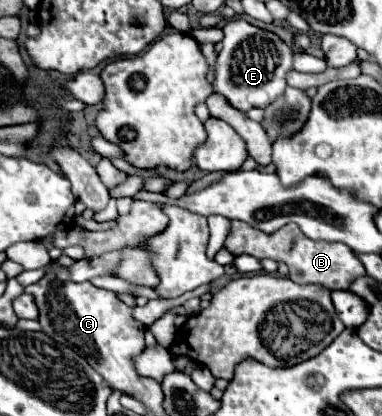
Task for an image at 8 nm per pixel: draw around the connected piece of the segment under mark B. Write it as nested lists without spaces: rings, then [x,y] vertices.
[[[230,220],[230,234],[224,242],[224,248],[232,254],[232,256],[240,256],[240,254],[250,254],[258,260],[270,258],[276,262],[284,262],[290,268],[290,278],[298,284],[318,284],[326,290],[348,290],[348,284],[360,276],[366,274],[362,262],[358,262],[358,258],[354,256],[354,252],[342,244],[342,242],[314,242],[310,238],[306,238],[298,226],[288,224],[284,228],[280,228],[276,234],[264,234],[252,226],[248,226],[246,222],[238,222],[238,220]]]

